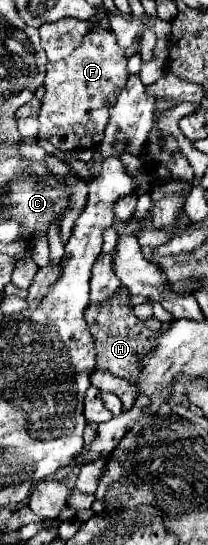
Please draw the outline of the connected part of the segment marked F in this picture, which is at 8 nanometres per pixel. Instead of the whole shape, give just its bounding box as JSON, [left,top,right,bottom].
[38,26,128,152]

